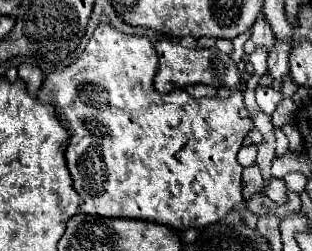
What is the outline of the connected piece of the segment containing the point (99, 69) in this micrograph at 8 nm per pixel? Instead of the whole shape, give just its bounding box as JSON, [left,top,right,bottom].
[38,24,254,230]

